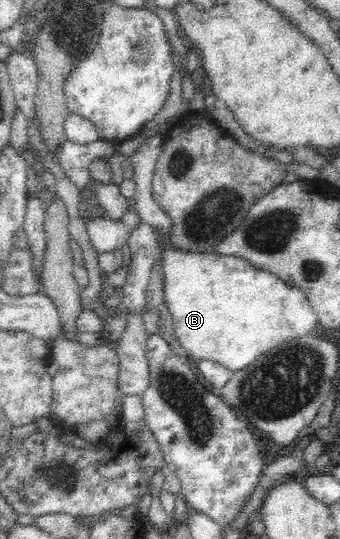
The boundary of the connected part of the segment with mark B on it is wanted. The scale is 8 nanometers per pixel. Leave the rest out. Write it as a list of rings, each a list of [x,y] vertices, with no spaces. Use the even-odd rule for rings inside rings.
[[[154,229],[154,233],[158,244],[157,258],[164,276],[164,302],[168,304],[175,336],[189,354],[188,360],[209,359],[235,373],[287,340],[316,334],[319,326],[317,315],[307,296],[297,286],[283,282],[283,279],[267,270],[257,270],[243,258],[217,253],[197,254],[170,248],[161,231]]]

